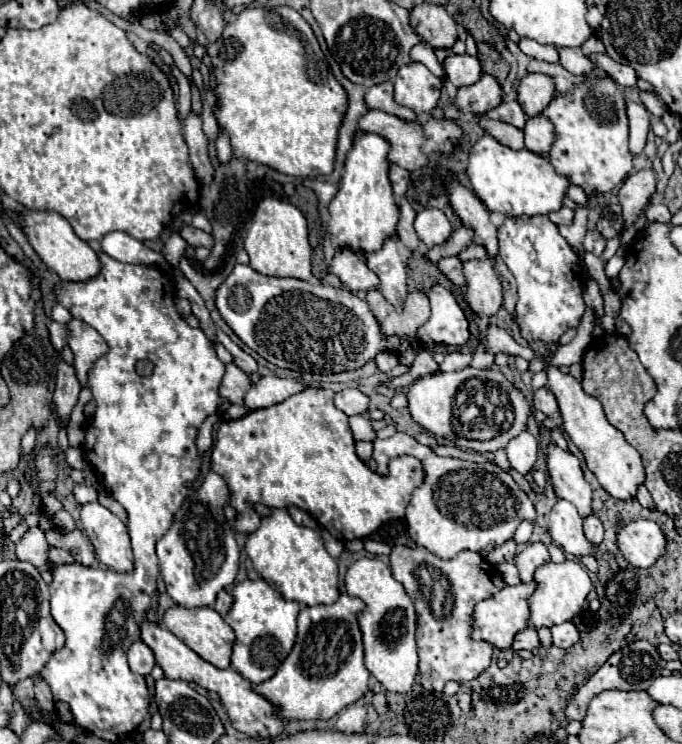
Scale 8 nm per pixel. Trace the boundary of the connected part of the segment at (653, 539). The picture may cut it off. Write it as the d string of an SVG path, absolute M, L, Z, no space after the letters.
M633 520L619 528L617 534L621 554L625 554L625 560L633 566L647 568L657 558L665 554L665 534L659 524L651 520Z

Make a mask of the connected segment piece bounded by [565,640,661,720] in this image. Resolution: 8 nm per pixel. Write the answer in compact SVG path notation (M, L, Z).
M637 640L621 648L619 652L611 654L611 658L575 692L571 704L565 708L565 714L569 720L583 720L589 702L595 694L601 694L603 690L647 690L657 676L661 676L661 656L653 644L647 640Z

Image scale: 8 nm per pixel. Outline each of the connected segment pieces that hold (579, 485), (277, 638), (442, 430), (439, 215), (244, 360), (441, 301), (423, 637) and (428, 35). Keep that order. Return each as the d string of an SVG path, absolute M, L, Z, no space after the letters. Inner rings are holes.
M549 444L547 452L547 474L555 494L563 500L573 502L579 514L585 518L591 514L591 486L583 476L579 458L571 450L563 450L557 444Z
M247 578L235 584L229 594L233 598L233 604L225 614L225 622L235 630L237 636L233 644L231 666L257 686L269 680L279 670L281 662L289 656L297 638L297 614L301 606L297 602L285 600L265 578Z
M471 366L457 372L419 378L409 386L407 398L409 414L423 430L479 454L505 448L511 438L525 430L527 416L531 414L525 396L499 370L477 370ZM459 398L469 398L469 406ZM487 426L495 430L493 438L483 434Z
M437 208L419 212L415 218L415 230L417 230L419 238L427 244L427 248L443 244L453 234L453 226L447 220L445 212L437 210Z
M217 330L217 338L219 338L219 342L223 342L225 344L225 348L233 354L233 358L235 358L235 366L237 368L241 368L243 372L247 372L247 374L255 374L257 372L257 368L259 368L259 364L257 364L257 360L253 358L253 356L249 356L247 352L243 352L227 334L223 334L221 330Z
M433 284L429 288L431 316L417 328L417 342L423 346L427 342L445 346L463 346L469 340L469 322L457 304L451 290Z
M395 546L391 552L391 572L397 582L403 584L405 592L415 604L417 610L417 648L419 648L419 676L421 676L421 686L429 692L441 692L445 682L455 680L455 682L469 682L477 678L483 670L489 668L491 654L493 654L493 644L489 642L477 642L471 638L473 630L473 608L477 602L489 598L493 592L503 588L503 582L499 578L499 572L481 556L475 552L461 552L451 560L441 560L427 548L407 548L407 546Z
M421 2L411 10L411 26L423 42L437 48L451 48L457 40L457 22L445 6Z

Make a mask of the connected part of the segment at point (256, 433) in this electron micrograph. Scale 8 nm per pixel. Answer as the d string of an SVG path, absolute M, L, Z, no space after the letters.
M307 388L271 408L253 410L239 420L219 424L213 442L211 470L223 476L231 488L231 506L239 512L239 518L233 524L237 532L251 534L259 526L261 516L253 512L251 504L265 504L269 508L287 508L291 504L299 506L301 510L309 512L339 542L367 538L381 524L405 516L413 486L419 486L421 478L425 476L421 462L417 462L413 456L401 456L391 460L385 478L377 472L371 472L367 464L361 462L355 454L355 440L349 430L347 416L335 408L333 396L333 390Z

